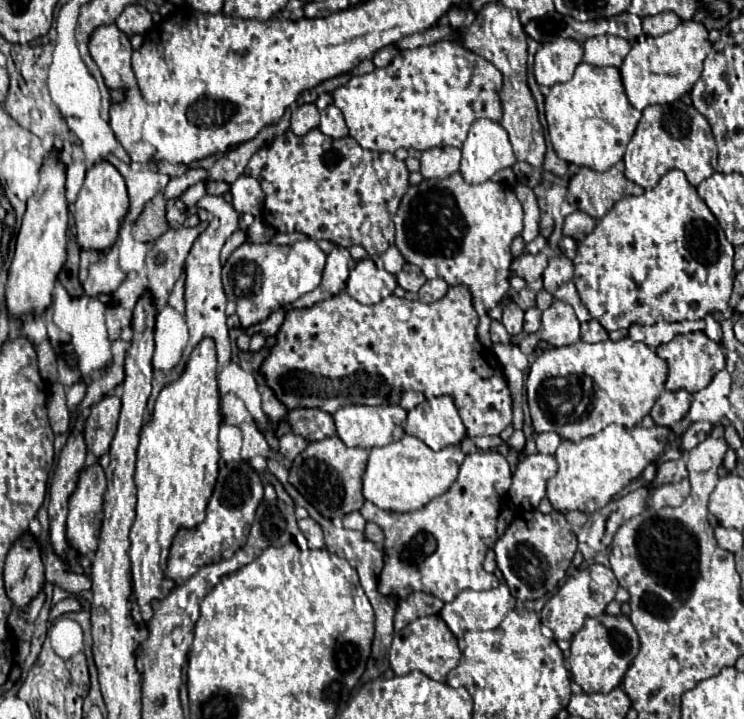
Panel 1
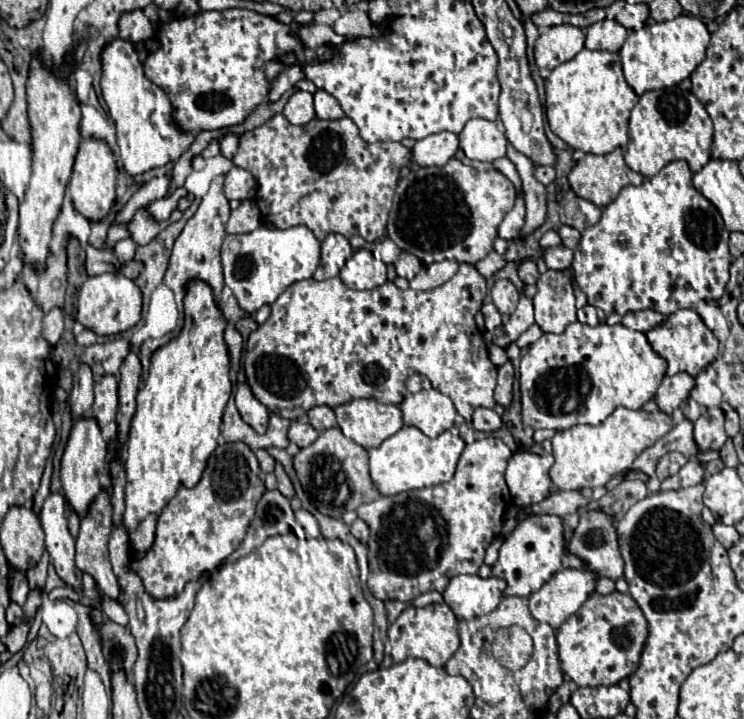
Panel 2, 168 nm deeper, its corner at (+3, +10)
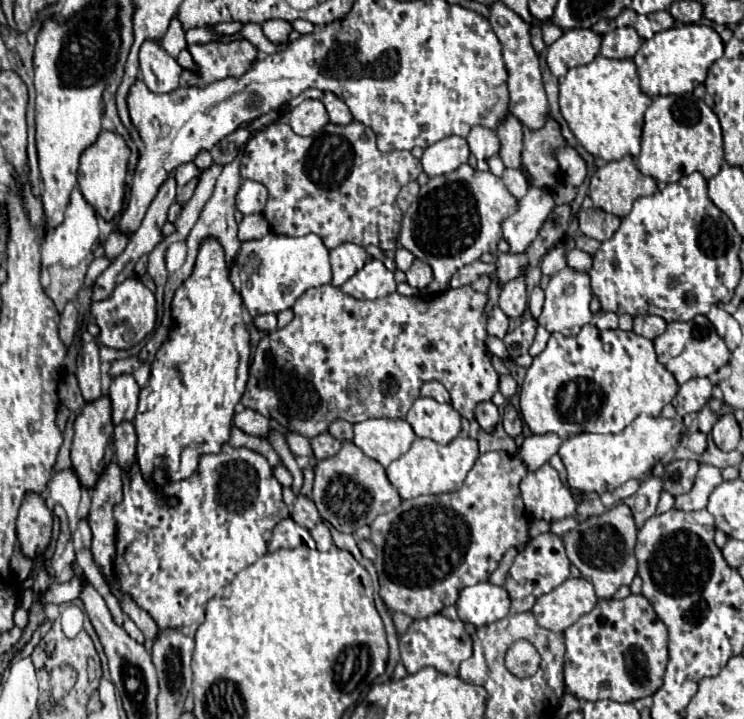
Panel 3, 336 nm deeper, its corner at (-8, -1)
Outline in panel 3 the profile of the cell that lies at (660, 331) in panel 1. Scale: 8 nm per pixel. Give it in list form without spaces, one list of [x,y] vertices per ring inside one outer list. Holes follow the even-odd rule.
[[[638,315],[634,317],[634,333],[646,339],[656,339],[666,331],[666,321],[656,315]]]

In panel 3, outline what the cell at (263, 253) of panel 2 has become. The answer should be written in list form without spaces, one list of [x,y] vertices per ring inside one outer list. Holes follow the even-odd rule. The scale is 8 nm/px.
[[[270,233],[256,241],[244,241],[238,255],[242,301],[252,317],[262,313],[280,313],[290,309],[294,301],[308,289],[332,281],[328,249],[318,235],[286,237]]]

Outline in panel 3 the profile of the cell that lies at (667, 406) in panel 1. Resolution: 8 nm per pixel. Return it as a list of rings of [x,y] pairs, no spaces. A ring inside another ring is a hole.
[[[696,377],[696,379],[690,379],[688,383],[680,385],[676,397],[672,399],[672,405],[678,413],[678,417],[686,417],[688,413],[700,411],[708,403],[710,393],[712,393],[712,385],[704,377]]]

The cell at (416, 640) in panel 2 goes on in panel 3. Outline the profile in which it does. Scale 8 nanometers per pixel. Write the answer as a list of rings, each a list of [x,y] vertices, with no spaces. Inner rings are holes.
[[[440,613],[430,615],[422,621],[414,621],[408,631],[400,637],[400,657],[408,673],[416,673],[422,667],[434,667],[444,675],[458,675],[458,667],[472,655],[472,639],[460,619],[452,621]]]

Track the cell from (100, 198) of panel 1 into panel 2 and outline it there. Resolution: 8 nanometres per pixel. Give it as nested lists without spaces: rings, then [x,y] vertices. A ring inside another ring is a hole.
[[[83,138],[69,180],[69,192],[75,208],[89,220],[105,218],[115,202],[115,186],[117,186],[117,164],[109,144],[99,138]]]

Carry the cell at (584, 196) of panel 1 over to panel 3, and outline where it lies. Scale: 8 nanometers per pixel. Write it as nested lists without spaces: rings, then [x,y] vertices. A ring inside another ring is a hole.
[[[630,155],[620,161],[610,161],[596,169],[596,173],[590,177],[588,187],[588,195],[594,207],[616,217],[628,215],[632,203],[638,197],[652,195],[654,191],[656,181],[652,177],[642,175]]]

